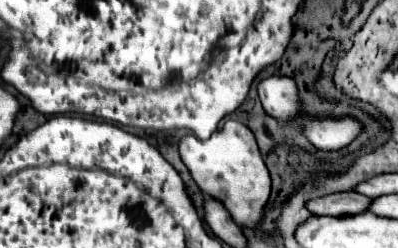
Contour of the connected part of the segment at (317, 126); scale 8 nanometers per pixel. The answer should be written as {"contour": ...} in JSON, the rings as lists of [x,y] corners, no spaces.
{"contour":[[[349,117],[339,121],[305,121],[305,137],[321,151],[339,151],[359,133],[361,125]]]}

